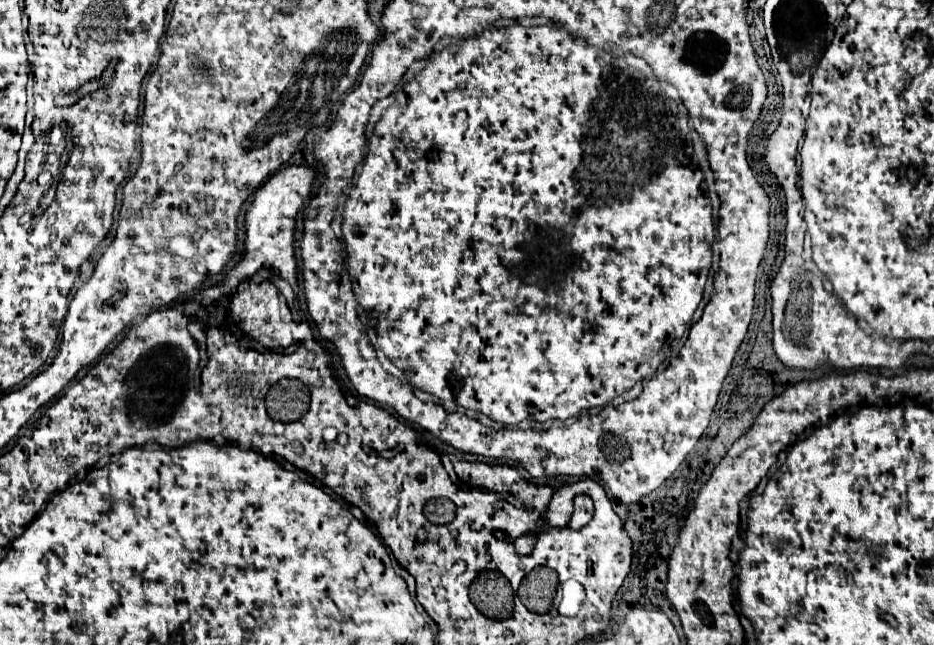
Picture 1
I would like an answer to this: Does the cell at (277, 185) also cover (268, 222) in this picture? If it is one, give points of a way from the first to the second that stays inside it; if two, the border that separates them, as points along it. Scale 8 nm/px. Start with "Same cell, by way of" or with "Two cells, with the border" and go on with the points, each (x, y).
Same cell, by way of (277, 204)

